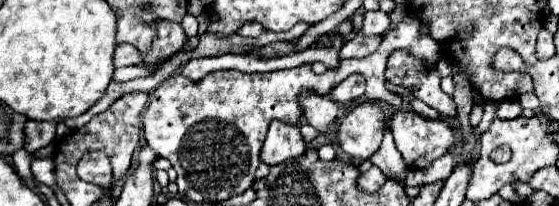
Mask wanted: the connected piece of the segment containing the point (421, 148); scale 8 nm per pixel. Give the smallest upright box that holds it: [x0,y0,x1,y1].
[390,111,454,169]

